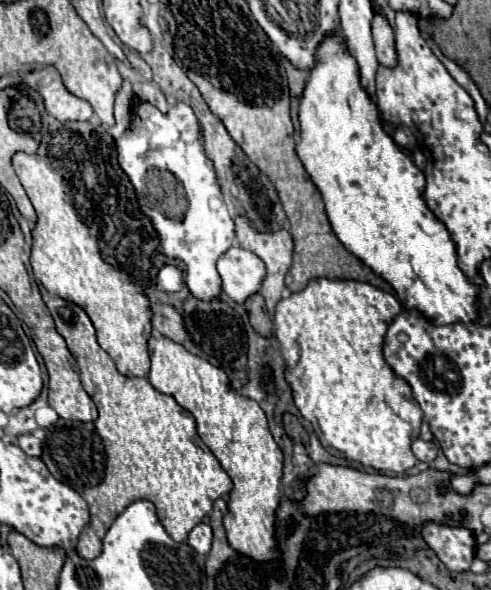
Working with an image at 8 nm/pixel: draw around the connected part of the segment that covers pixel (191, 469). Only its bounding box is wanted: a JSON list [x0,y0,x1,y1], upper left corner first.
[42,296,232,560]

